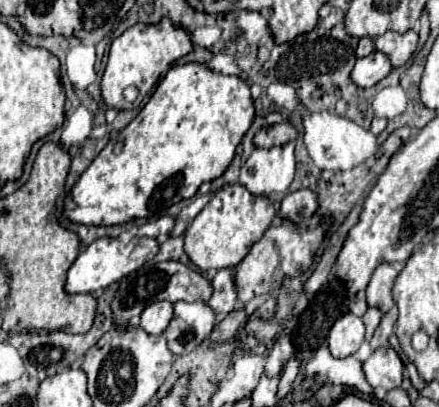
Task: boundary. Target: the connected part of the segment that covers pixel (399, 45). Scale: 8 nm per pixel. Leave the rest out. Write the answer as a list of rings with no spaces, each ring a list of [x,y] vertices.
[[[409,30],[405,34],[399,32],[385,32],[383,36],[375,38],[375,48],[389,56],[391,64],[395,68],[403,66],[415,52],[419,42],[419,34],[415,30]]]

